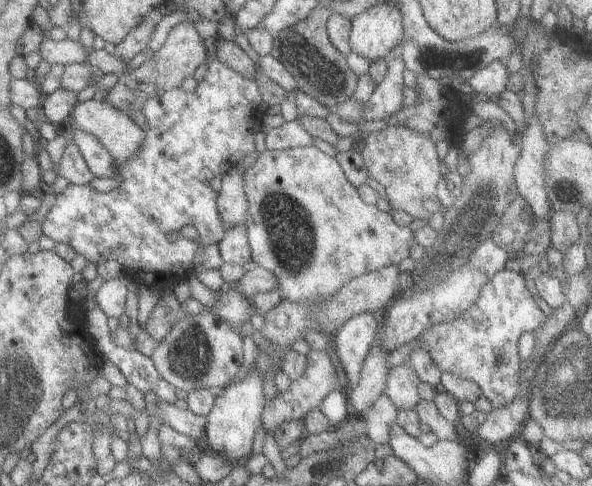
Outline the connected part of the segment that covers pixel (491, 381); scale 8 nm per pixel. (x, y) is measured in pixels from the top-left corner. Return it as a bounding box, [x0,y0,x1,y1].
[416,268,545,408]

